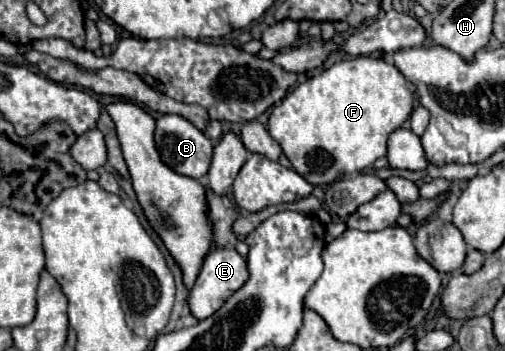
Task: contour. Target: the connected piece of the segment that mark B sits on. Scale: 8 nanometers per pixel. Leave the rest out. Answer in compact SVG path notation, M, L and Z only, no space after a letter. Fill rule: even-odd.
M161 115L157 117L157 127L155 127L155 147L161 155L161 161L173 169L179 175L201 179L207 175L209 165L211 165L211 153L213 153L213 143L199 131L193 123L189 123L181 115Z

